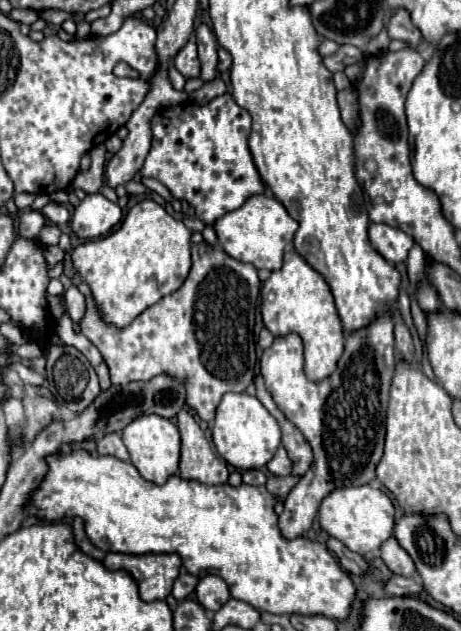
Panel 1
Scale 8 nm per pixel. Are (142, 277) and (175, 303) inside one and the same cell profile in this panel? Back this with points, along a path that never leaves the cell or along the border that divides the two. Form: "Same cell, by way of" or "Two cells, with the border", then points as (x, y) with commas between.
Two cells, with the border (133, 320), (145, 311), (147, 307), (151, 307), (151, 305), (160, 301), (163, 297), (175, 293), (184, 283), (184, 278), (187, 278), (191, 265)

